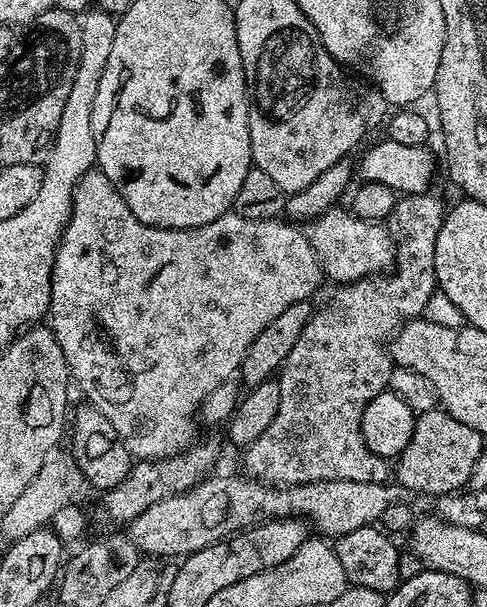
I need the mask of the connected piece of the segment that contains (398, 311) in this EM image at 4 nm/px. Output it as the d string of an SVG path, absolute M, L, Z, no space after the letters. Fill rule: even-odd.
M428 191L425 193L413 193L410 195L403 195L398 198L395 202L395 212L393 214L393 222L395 221L394 228L397 230L397 244L395 247L395 264L393 268L382 274L382 275L376 275L373 277L362 277L359 281L349 281L343 284L340 284L338 286L339 289L336 291L335 294L331 297L331 302L328 303L327 306L324 307L323 310L316 312L314 316L311 318L311 322L306 325L303 330L301 331L301 335L297 339L297 344L293 346L293 351L289 351L289 355L283 360L281 368L278 370L277 373L277 380L279 383L279 386L281 387L281 403L277 406L277 415L273 415L273 423L269 423L269 427L265 427L265 431L261 436L258 437L258 439L253 439L253 443L249 446L246 446L242 450L243 453L243 465L248 474L250 476L254 477L256 481L265 481L269 485L304 485L305 483L317 483L318 481L352 481L353 483L365 483L366 481L381 481L386 482L389 477L389 465L384 458L378 457L377 455L373 455L373 451L369 451L369 447L365 447L365 439L361 435L361 415L365 411L365 407L369 403L369 399L373 399L376 397L378 393L384 392L384 390L387 389L387 383L389 381L389 375L391 374L391 370L393 368L393 362L391 360L391 354L389 352L388 346L385 344L387 342L390 342L391 338L395 336L398 328L400 325L403 324L404 321L420 316L423 312L423 308L425 305L429 302L429 297L433 295L435 290L437 289L437 286L435 284L435 248L437 247L437 231L441 231L441 223L443 222L443 218L445 216L445 204L443 205L443 201L439 197L434 197L434 192Z

